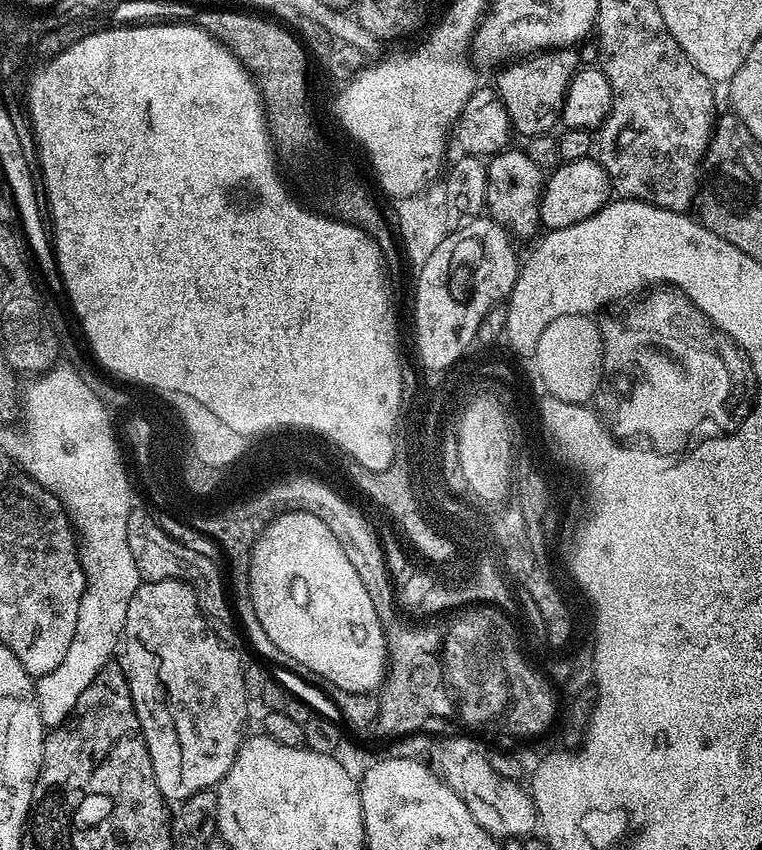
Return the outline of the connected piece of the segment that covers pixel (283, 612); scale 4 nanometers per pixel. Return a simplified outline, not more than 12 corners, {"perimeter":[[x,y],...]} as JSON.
{"perimeter":[[281,511],[252,547],[254,614],[285,661],[344,692],[390,663],[326,522]]}

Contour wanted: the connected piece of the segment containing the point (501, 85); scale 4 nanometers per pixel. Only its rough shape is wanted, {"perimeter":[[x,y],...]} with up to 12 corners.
{"perimeter":[[572,46],[540,50],[497,74],[512,127],[524,138],[557,127]]}

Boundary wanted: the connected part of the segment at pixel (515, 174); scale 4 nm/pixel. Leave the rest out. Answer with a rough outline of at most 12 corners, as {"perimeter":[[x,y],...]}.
{"perimeter":[[515,146],[487,161],[486,212],[537,235],[545,173]]}

